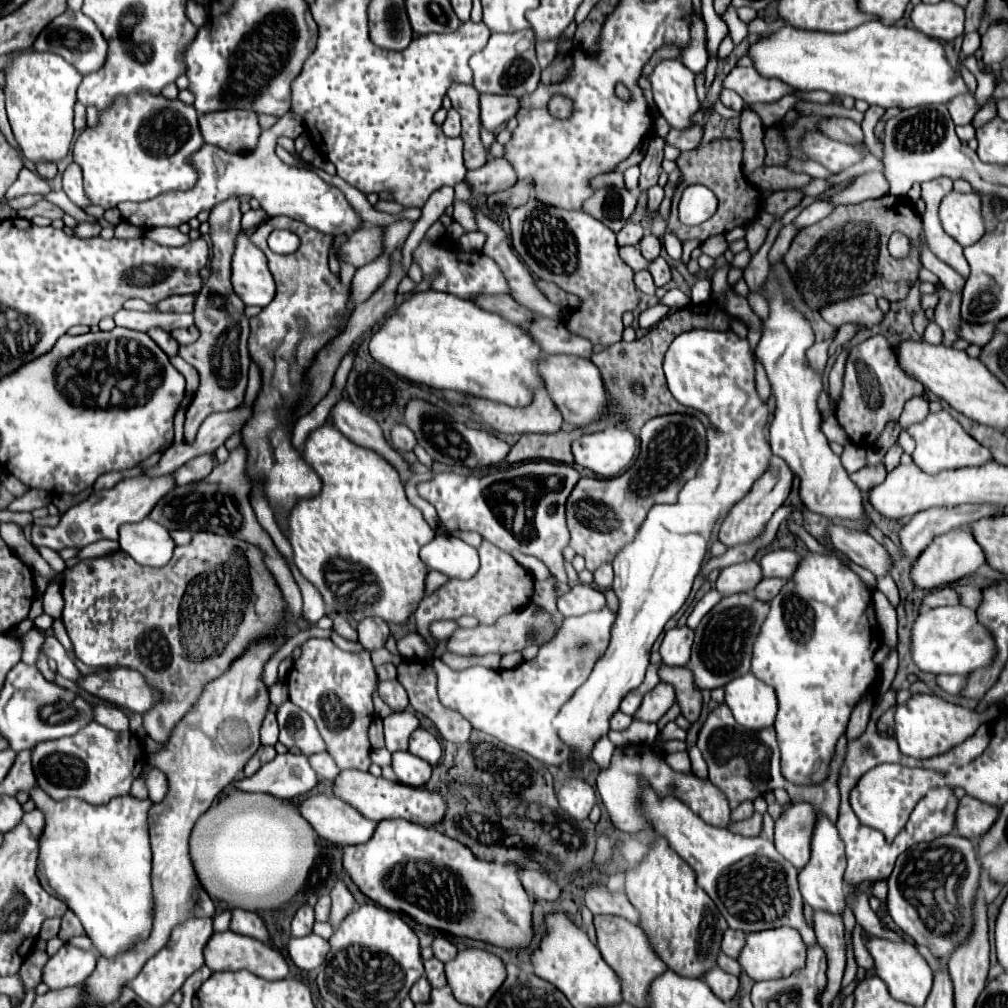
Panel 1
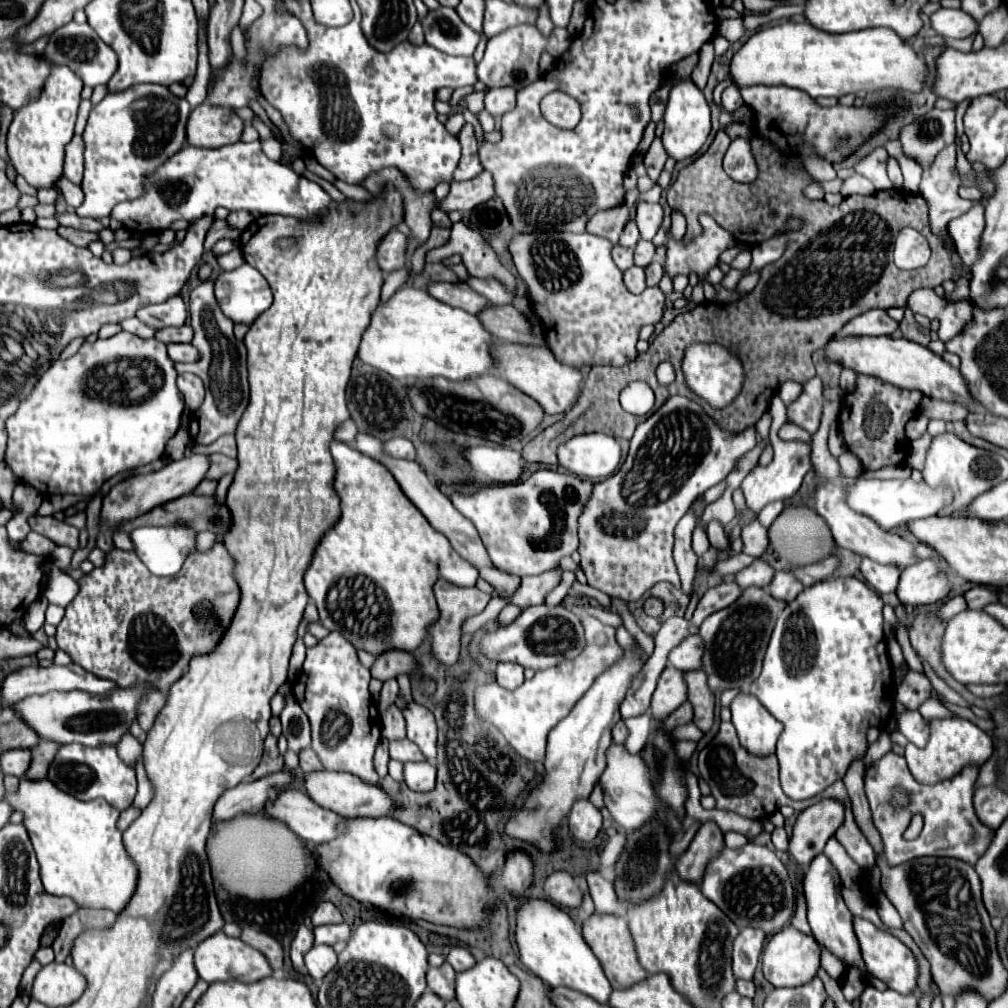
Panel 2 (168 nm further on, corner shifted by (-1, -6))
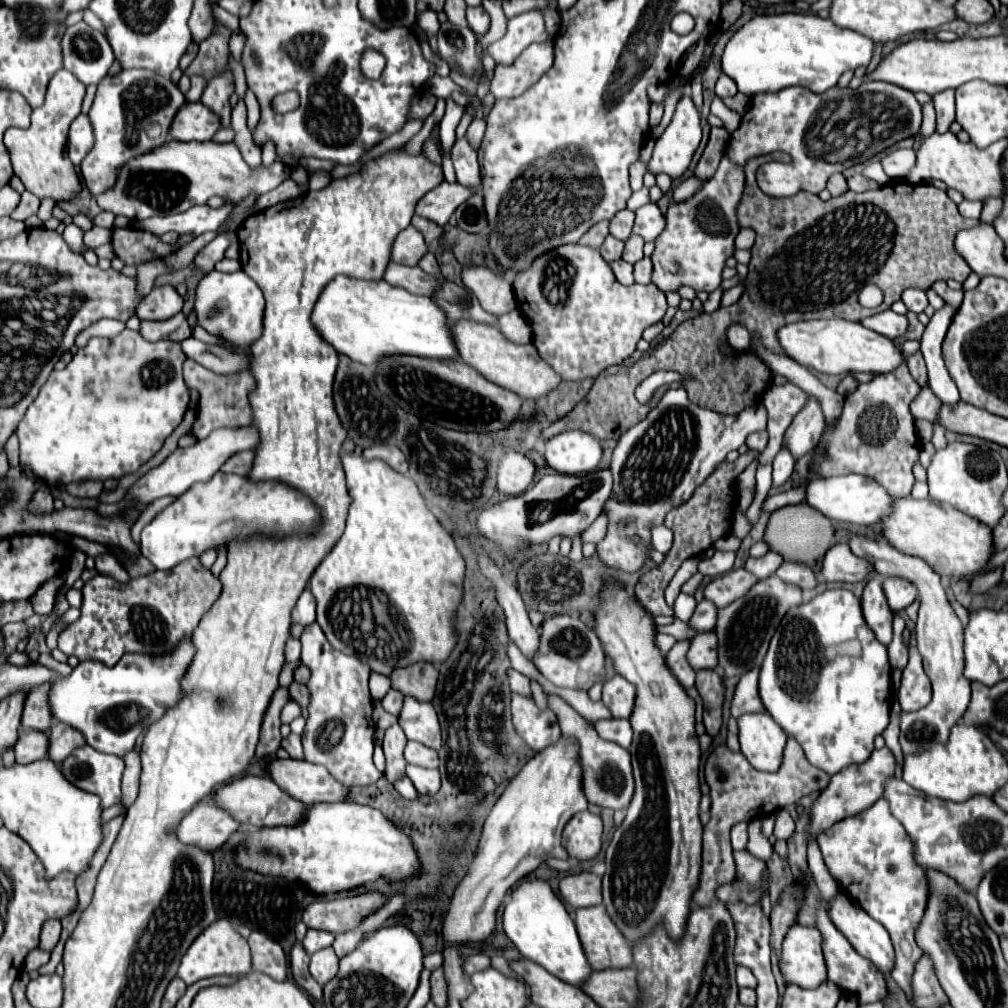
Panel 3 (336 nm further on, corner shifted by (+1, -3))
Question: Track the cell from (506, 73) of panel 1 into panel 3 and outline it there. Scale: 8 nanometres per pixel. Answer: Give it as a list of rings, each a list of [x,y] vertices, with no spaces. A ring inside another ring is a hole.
[[[528,10],[508,20],[506,36],[490,46],[490,54],[496,64],[512,64],[532,42],[546,42],[548,38],[542,10]]]

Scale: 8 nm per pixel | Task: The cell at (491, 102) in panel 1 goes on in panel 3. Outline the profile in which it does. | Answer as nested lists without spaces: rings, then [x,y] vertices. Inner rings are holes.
[[[550,42],[530,44],[520,58],[516,58],[516,62],[508,66],[496,66],[490,86],[492,94],[496,98],[514,98],[524,94],[552,66],[552,60],[554,48]]]

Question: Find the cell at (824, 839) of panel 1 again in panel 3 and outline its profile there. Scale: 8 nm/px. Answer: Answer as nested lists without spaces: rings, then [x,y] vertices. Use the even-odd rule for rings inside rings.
[[[824,902],[818,908],[818,930],[824,936],[824,956],[826,956],[826,966],[828,966],[828,980],[834,982],[848,996],[856,996],[858,1004],[868,1004],[868,1002],[884,1000],[884,996],[888,994],[888,988],[886,988],[882,972],[868,958],[862,958],[850,946],[850,942],[836,930],[836,926],[830,922],[830,918],[826,914],[826,904]]]

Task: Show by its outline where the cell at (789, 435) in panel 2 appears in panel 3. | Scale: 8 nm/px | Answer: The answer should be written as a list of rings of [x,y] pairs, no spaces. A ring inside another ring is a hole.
[[[763,430],[755,432],[748,436],[746,445],[748,448],[762,452],[768,443],[768,432]]]

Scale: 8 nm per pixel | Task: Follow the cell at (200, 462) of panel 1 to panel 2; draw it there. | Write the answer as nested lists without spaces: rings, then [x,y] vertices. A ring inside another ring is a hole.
[[[210,455],[210,467],[206,473],[206,479],[220,479],[226,473],[234,473],[238,467],[236,459],[230,459],[226,455]]]

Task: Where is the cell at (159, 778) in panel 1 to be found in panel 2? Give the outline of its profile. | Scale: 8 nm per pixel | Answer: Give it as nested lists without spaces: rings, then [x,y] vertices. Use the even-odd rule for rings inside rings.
[[[140,757],[136,761],[136,777],[138,777],[138,793],[136,793],[136,799],[134,799],[134,805],[144,809],[152,799],[154,799],[154,787],[146,775],[146,769],[144,769],[144,759]]]

